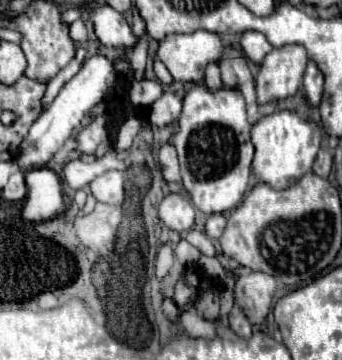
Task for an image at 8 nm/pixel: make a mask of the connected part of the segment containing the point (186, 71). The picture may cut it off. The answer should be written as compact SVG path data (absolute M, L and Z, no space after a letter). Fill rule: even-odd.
M194 31L188 35L168 35L158 43L158 59L166 65L176 81L200 83L210 61L218 61L224 43L216 33Z

